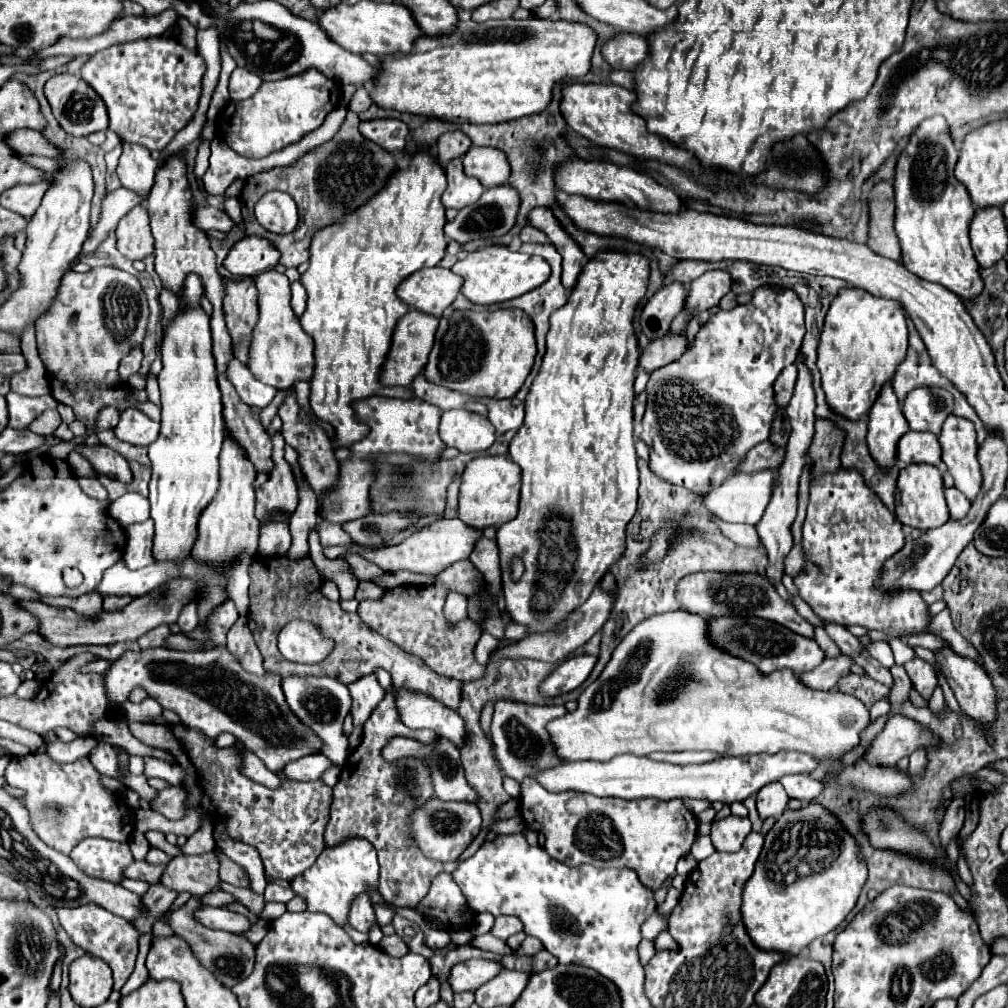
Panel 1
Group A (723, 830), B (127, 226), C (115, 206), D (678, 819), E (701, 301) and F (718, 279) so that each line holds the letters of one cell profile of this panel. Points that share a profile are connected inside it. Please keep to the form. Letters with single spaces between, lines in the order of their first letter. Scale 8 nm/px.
A
B
C
D
E F

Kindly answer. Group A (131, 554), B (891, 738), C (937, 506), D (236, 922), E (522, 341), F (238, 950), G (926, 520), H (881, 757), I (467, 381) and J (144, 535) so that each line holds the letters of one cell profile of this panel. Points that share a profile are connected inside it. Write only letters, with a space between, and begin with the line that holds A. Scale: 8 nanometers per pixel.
A J
B H
C G
D
E I
F

